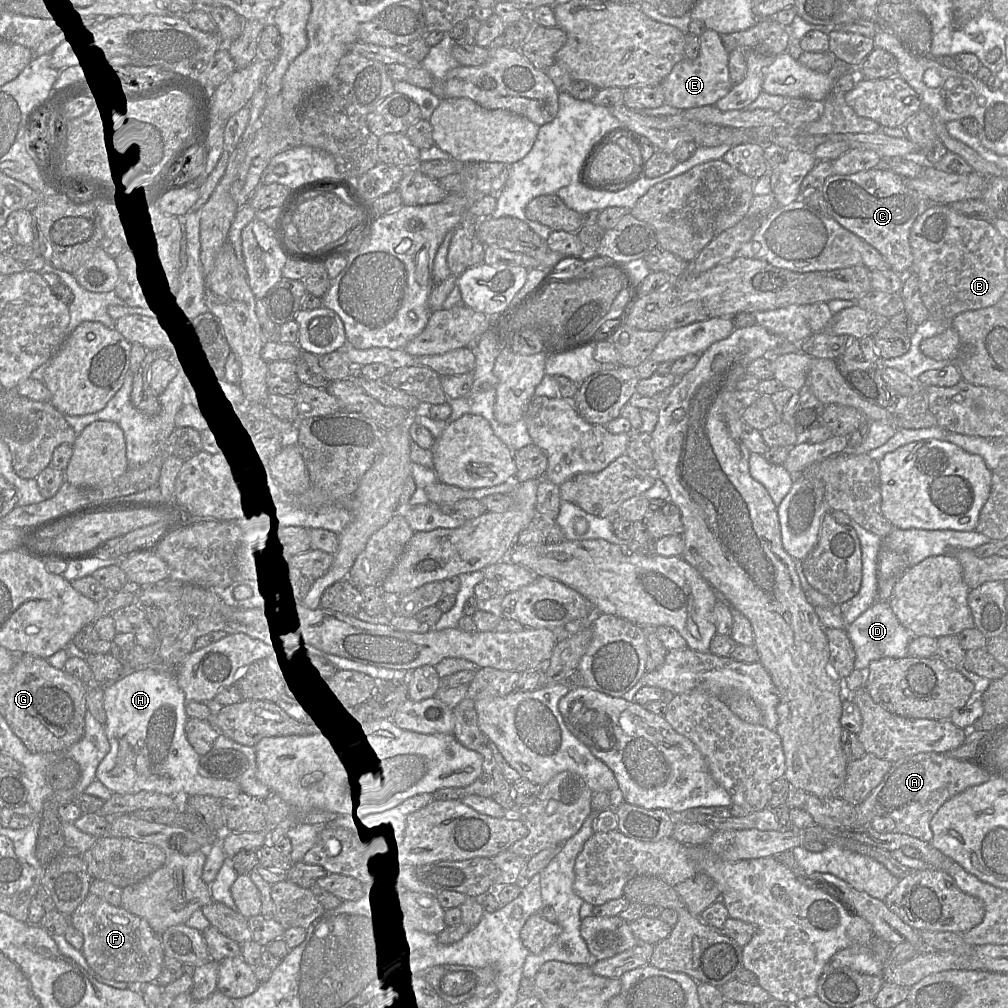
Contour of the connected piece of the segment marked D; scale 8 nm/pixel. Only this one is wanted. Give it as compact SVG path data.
M876 601L845 629L855 651L854 669L866 670L869 664L883 657L904 658L913 635L894 615L888 601Z

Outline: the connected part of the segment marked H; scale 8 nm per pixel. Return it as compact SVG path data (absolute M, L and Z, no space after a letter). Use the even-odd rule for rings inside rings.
M152 670L131 672L114 684L104 688L104 709L106 712L105 733L110 750L96 770L96 779L112 793L133 794L140 791L175 795L209 795L219 799L241 793L235 779L214 779L198 772L199 754L188 742L185 724L186 699L174 675L165 675Z

